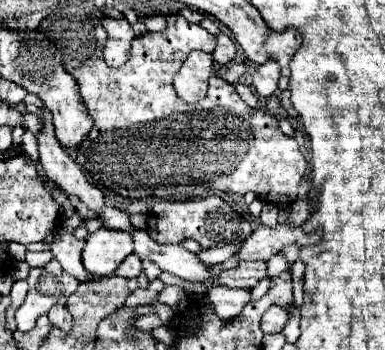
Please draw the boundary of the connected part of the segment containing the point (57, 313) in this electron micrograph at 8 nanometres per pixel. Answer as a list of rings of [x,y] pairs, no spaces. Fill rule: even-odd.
[[[53,306],[49,310],[49,320],[51,320],[53,326],[61,328],[63,332],[71,330],[71,326],[73,326],[73,318],[71,318],[71,314],[69,314],[69,310],[65,306]]]

